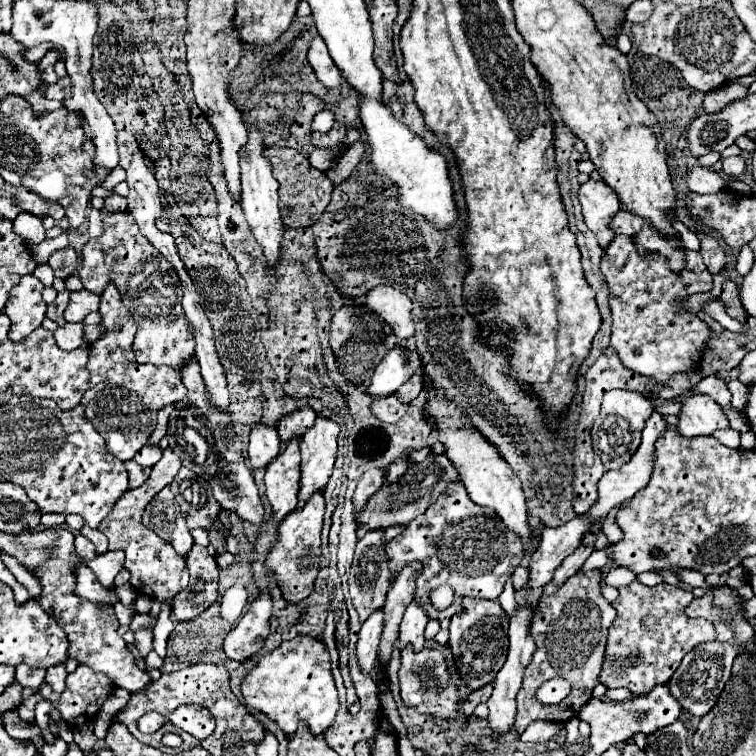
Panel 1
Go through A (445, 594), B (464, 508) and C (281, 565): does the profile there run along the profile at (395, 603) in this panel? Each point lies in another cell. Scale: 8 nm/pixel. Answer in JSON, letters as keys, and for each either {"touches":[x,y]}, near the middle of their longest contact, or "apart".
{"A":"apart","B":{"touches":[418,575]},"C":"apart"}

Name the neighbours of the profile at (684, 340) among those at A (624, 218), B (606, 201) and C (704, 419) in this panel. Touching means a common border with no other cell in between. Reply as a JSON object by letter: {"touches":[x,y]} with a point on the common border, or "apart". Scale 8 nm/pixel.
{"A":{"touches":[624,234]},"B":{"touches":[609,243]},"C":"apart"}

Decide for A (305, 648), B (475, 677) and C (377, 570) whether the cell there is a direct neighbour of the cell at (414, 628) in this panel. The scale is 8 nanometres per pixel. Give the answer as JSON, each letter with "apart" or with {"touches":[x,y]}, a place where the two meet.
{"A":"apart","B":"apart","C":"apart"}

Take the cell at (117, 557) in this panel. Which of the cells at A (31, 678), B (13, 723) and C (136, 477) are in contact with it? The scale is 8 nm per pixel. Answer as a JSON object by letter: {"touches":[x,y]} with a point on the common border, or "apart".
{"A":"apart","B":"apart","C":"apart"}

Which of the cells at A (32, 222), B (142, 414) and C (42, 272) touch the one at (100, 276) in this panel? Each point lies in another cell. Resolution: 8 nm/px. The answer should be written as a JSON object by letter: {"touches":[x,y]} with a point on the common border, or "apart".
{"A":"apart","B":{"touches":[147,362]},"C":"apart"}

